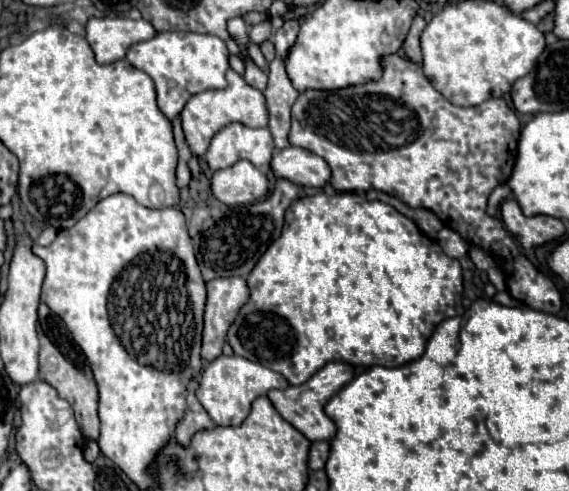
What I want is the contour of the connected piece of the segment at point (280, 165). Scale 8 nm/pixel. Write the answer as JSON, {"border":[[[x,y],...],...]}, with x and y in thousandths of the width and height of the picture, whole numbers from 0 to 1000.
{"border":[[[531,299],[492,303],[475,328],[485,365],[510,365],[534,381],[569,381],[580,365],[576,332]]]}

